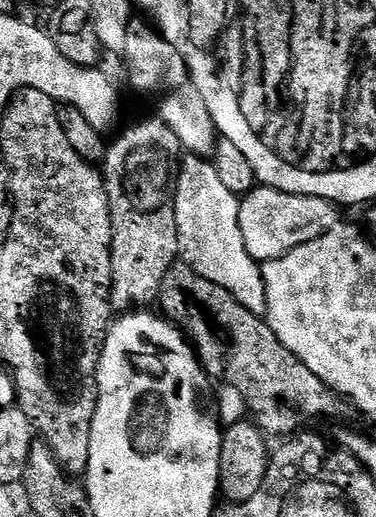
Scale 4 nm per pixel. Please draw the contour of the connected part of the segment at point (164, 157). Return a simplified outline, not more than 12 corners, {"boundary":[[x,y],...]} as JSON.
{"boundary":[[180,139],[107,145],[112,307],[159,301],[177,263]]}

